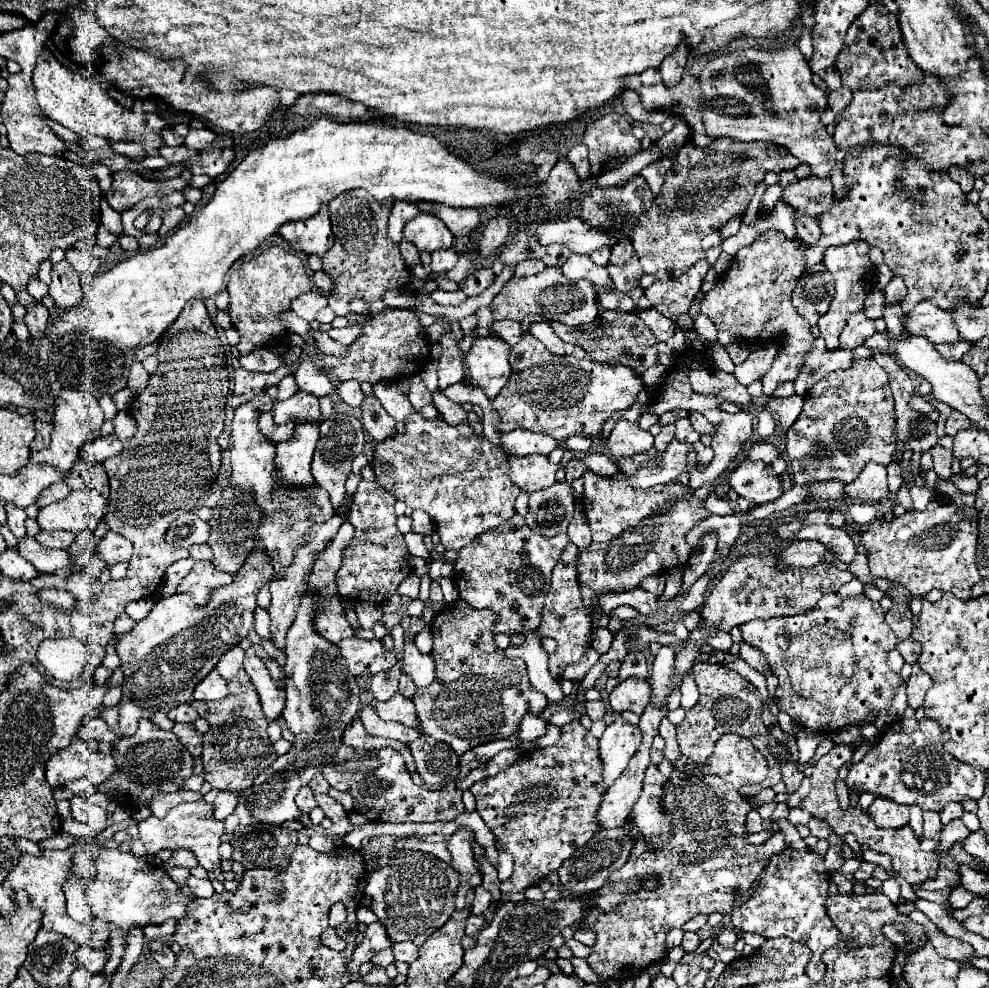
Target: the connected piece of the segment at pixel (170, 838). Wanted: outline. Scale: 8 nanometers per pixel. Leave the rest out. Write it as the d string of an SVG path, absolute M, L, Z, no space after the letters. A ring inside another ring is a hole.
M196 801L196 803L182 803L171 809L167 815L159 819L150 815L148 819L138 821L138 838L144 845L149 855L154 857L160 849L190 849L196 853L196 859L206 871L212 871L220 867L220 845L222 845L222 835L224 835L224 823L216 821L212 815L212 805L206 801Z

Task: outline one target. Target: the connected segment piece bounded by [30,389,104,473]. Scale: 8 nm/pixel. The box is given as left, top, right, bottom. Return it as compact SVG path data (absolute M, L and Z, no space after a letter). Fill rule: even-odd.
M70 389L72 397L70 401L62 401L58 403L58 427L54 425L54 431L52 431L52 441L46 449L38 451L38 453L32 453L30 455L30 463L42 463L42 465L52 465L54 469L60 469L60 471L70 471L74 461L78 459L80 455L80 449L86 441L94 439L100 431L100 425L104 423L104 413L98 405L98 399L94 399L92 395L84 393L84 391L74 391Z

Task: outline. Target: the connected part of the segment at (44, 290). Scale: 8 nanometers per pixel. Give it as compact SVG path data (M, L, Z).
M32 279L32 281L28 283L28 293L30 293L34 299L42 301L42 299L48 295L48 285L42 283L40 279Z

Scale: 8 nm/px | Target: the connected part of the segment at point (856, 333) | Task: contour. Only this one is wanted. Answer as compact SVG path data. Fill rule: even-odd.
M860 311L860 313L850 315L844 331L840 333L840 349L850 349L850 351L856 349L874 331L876 331L874 329L874 321L866 317L866 311Z

